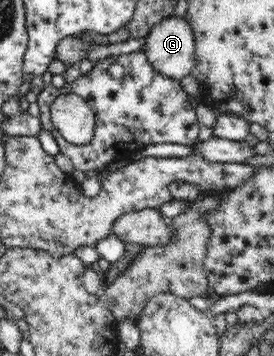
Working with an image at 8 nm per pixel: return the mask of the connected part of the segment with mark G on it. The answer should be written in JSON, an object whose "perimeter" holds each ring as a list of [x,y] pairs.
{"perimeter":[[[185,17],[164,18],[151,29],[145,40],[142,51],[162,75],[180,81],[196,67],[196,41]]]}

